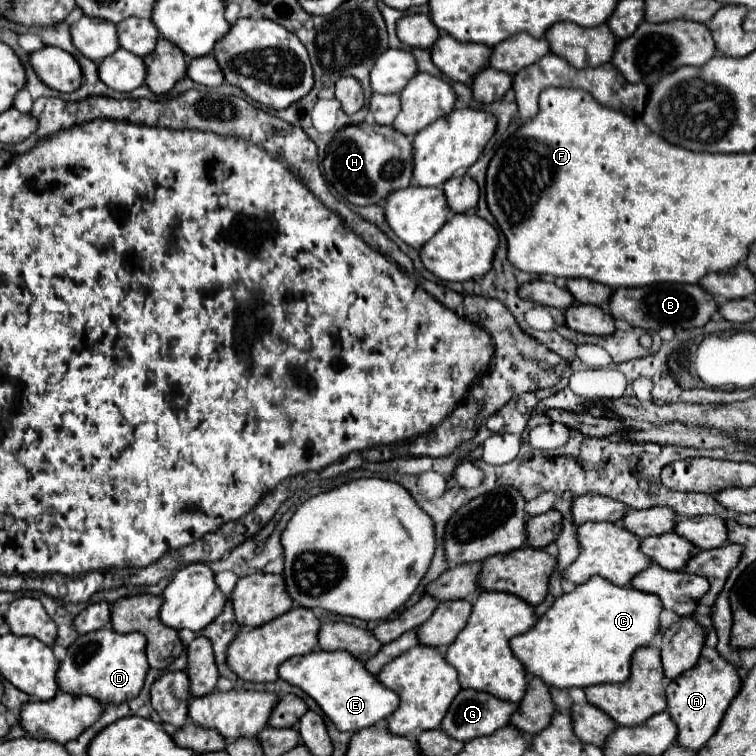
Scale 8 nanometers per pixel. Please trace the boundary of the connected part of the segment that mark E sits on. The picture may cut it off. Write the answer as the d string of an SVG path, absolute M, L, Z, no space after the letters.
M315 650L305 656L293 656L279 666L279 676L315 698L315 702L339 730L357 732L361 728L373 726L381 720L387 720L387 716L391 716L391 712L395 712L399 706L399 696L395 696L395 692L389 688L383 688L379 678L373 676L361 660L347 656L347 652Z

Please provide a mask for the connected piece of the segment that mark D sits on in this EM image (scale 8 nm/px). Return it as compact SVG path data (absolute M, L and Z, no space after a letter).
M111 626L81 634L71 646L57 670L57 682L59 690L69 694L87 694L103 704L113 702L125 702L135 698L141 688L143 680L147 676L149 664L147 664L147 638L139 632L131 634L119 634Z

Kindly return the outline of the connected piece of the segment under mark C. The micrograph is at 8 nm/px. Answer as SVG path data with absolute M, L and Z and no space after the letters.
M593 576L585 584L579 584L573 592L559 596L529 632L511 638L511 650L525 664L529 674L541 676L543 682L553 688L587 688L605 682L625 682L631 676L631 656L635 650L649 646L659 634L661 610L663 606L659 604L659 596L639 592L631 586L617 586L601 576Z

